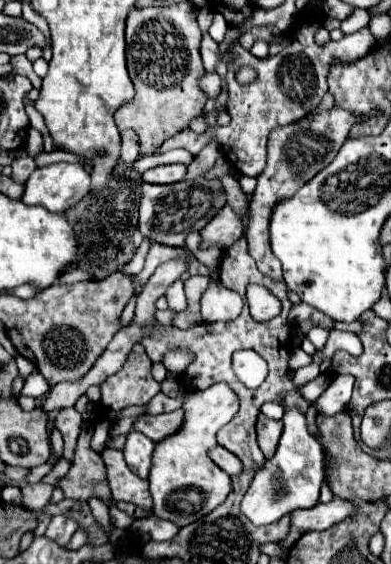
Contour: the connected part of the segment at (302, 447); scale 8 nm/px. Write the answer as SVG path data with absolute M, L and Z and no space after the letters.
M290 407L284 411L282 423L284 431L274 457L264 459L264 465L256 469L254 479L242 499L240 509L254 525L274 523L296 509L314 507L324 483L324 451L322 445L308 433L306 415L300 409Z

